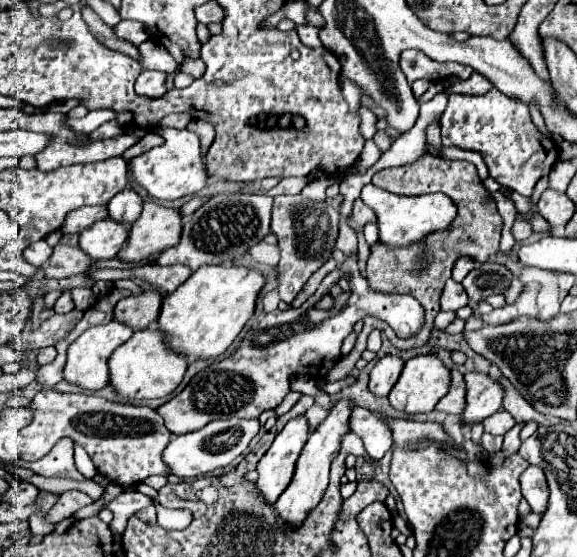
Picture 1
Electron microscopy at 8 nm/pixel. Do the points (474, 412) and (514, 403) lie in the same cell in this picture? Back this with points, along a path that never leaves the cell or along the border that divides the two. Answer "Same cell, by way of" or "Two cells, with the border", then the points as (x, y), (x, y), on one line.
Two cells, with the border (496, 379), (496, 381), (498, 381), (498, 383), (502, 385), (505, 391), (502, 408)

